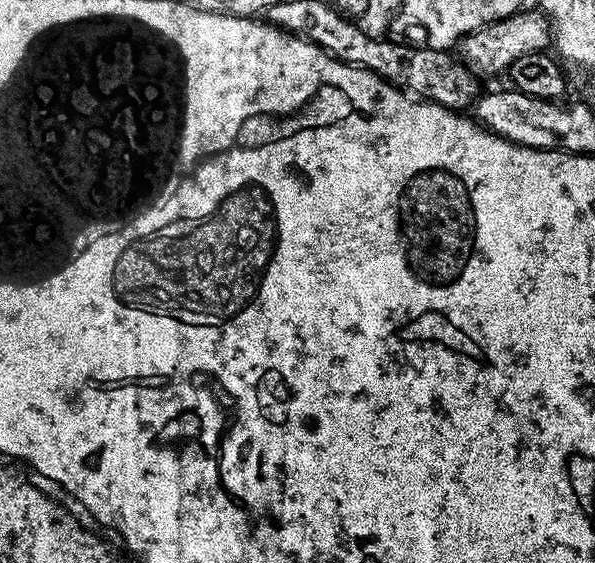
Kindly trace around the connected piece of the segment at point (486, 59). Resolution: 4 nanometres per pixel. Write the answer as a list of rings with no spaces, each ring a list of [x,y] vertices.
[[[521,10],[507,16],[501,20],[495,20],[493,24],[488,24],[485,28],[480,28],[477,32],[471,32],[470,35],[465,36],[458,45],[459,59],[463,60],[477,77],[484,78],[484,76],[496,76],[499,72],[507,73],[512,63],[518,62],[523,55],[529,55],[531,52],[544,52],[549,45],[553,43],[554,37],[552,35],[552,25],[547,16],[539,10]]]

